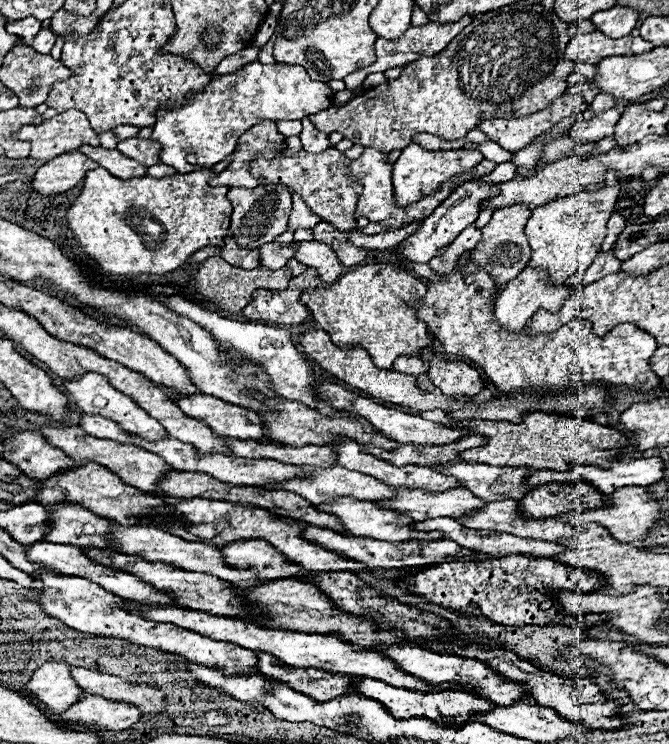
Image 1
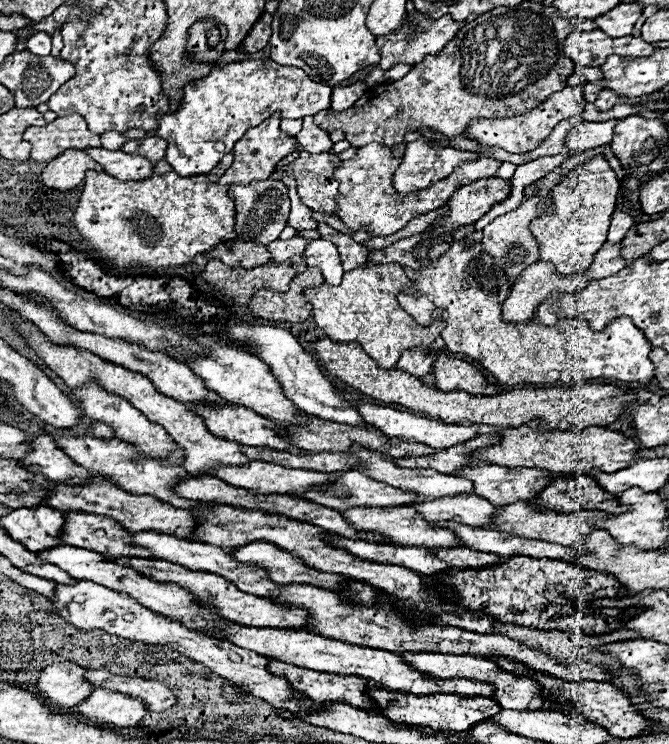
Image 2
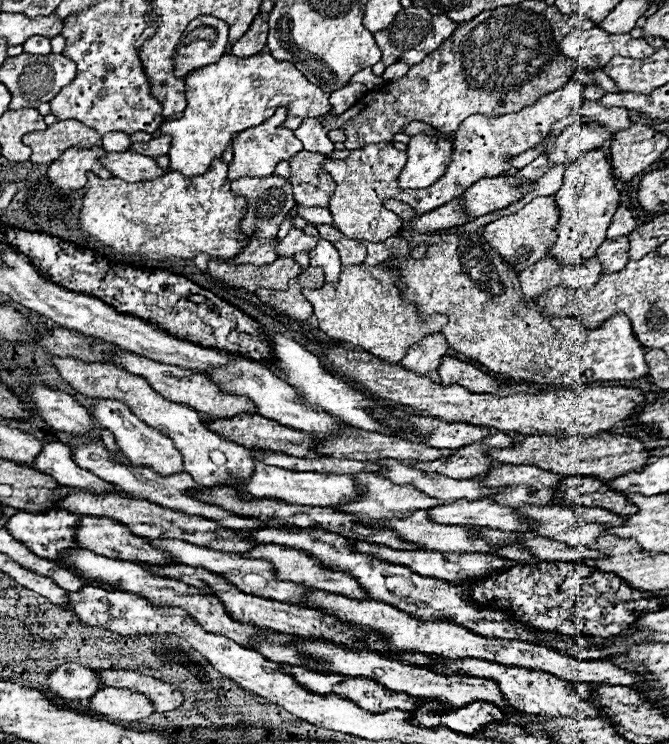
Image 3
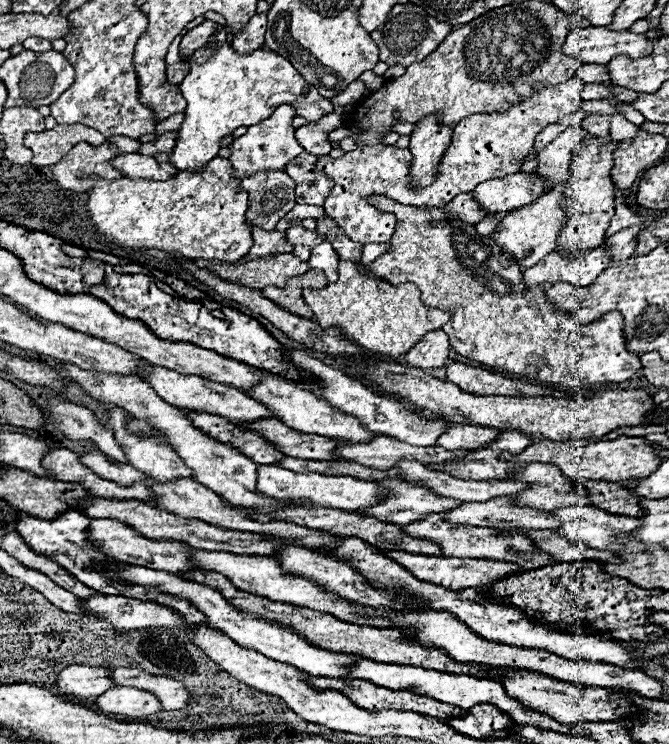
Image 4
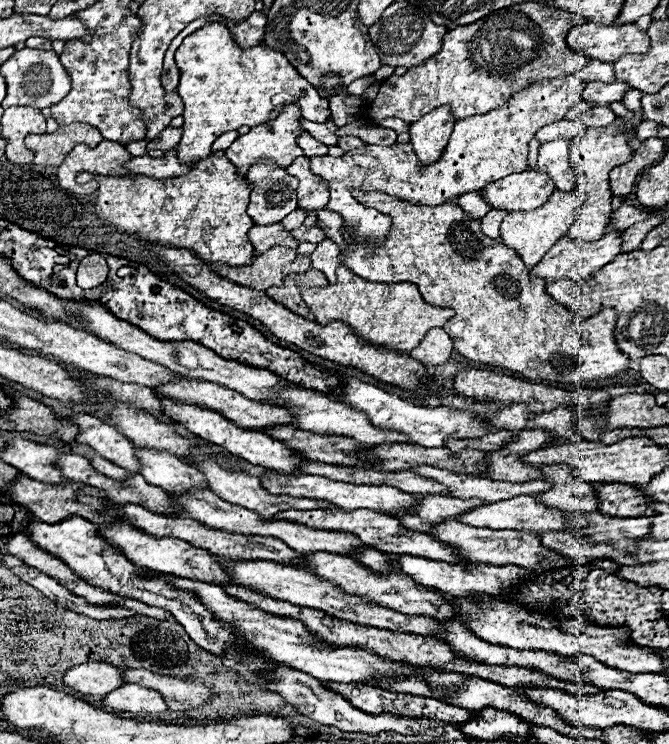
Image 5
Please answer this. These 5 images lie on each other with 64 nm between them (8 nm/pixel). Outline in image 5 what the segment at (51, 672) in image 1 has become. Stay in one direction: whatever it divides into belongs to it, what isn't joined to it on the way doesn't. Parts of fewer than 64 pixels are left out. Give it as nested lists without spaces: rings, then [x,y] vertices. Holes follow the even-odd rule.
[[[86,662],[70,668],[64,684],[86,696],[106,696],[124,684],[126,668],[108,662]]]

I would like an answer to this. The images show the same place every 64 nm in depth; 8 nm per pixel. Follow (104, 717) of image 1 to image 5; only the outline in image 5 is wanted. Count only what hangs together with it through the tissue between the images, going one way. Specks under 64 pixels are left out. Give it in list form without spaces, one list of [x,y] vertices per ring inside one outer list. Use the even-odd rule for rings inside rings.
[[[124,684],[122,688],[106,694],[106,710],[112,712],[134,712],[134,714],[152,714],[168,710],[160,692],[144,688],[140,684]]]

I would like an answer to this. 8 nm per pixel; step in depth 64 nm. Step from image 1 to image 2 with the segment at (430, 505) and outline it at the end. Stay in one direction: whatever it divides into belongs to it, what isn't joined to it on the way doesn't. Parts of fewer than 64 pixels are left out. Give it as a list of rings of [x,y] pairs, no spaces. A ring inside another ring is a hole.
[[[476,494],[418,502],[414,508],[418,508],[424,520],[430,520],[430,522],[452,520],[452,522],[470,524],[470,526],[486,526],[498,514],[496,506],[492,506],[486,498],[480,498]]]

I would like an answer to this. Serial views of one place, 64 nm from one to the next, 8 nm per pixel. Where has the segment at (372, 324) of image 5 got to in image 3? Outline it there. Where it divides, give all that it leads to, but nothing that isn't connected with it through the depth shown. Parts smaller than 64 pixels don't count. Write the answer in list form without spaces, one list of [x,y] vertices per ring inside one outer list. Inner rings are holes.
[[[358,264],[342,268],[340,280],[336,284],[324,284],[318,290],[306,290],[304,296],[314,308],[318,328],[326,332],[328,338],[360,346],[368,354],[374,354],[390,364],[398,364],[410,346],[430,334],[440,332],[448,323],[448,318],[442,314],[420,318],[414,302],[402,300],[404,290],[394,284],[396,274],[396,270]]]

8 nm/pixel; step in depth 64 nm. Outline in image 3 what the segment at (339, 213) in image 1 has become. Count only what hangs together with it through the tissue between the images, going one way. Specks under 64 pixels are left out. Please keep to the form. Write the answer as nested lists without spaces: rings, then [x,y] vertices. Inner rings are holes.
[[[298,152],[290,160],[290,182],[294,190],[294,200],[300,206],[328,206],[328,200],[336,188],[332,176],[322,168],[326,156],[314,152]]]

